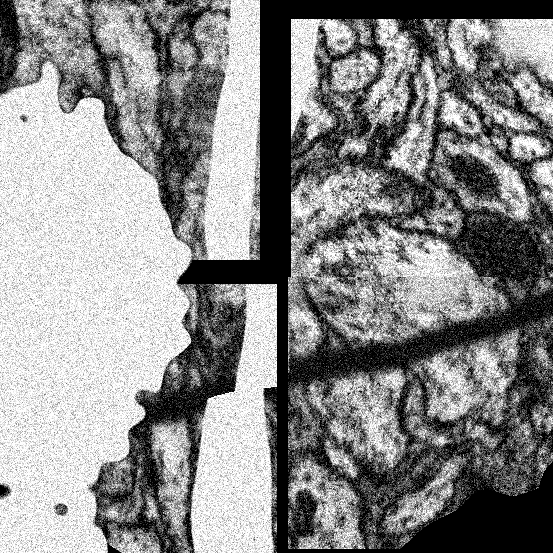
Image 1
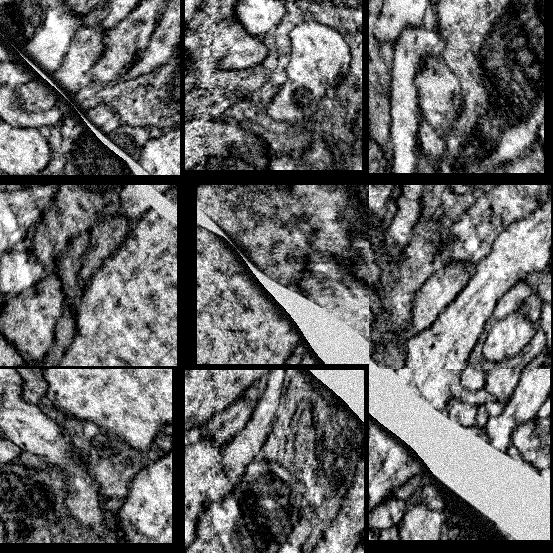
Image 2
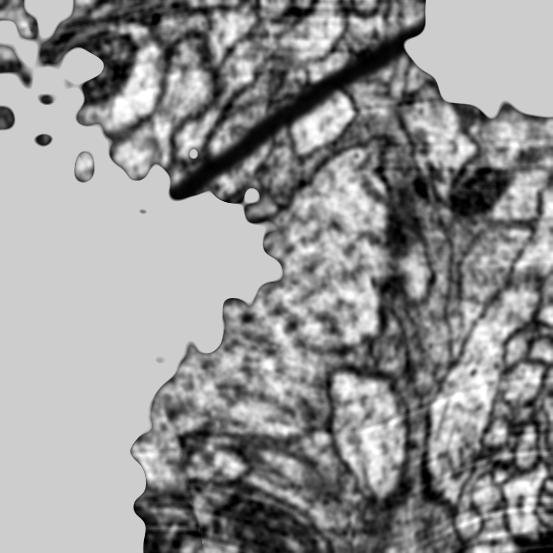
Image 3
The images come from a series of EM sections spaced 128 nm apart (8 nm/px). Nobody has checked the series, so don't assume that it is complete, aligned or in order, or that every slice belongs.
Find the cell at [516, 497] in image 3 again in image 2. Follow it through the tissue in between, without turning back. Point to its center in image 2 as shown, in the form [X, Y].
[537, 384]

